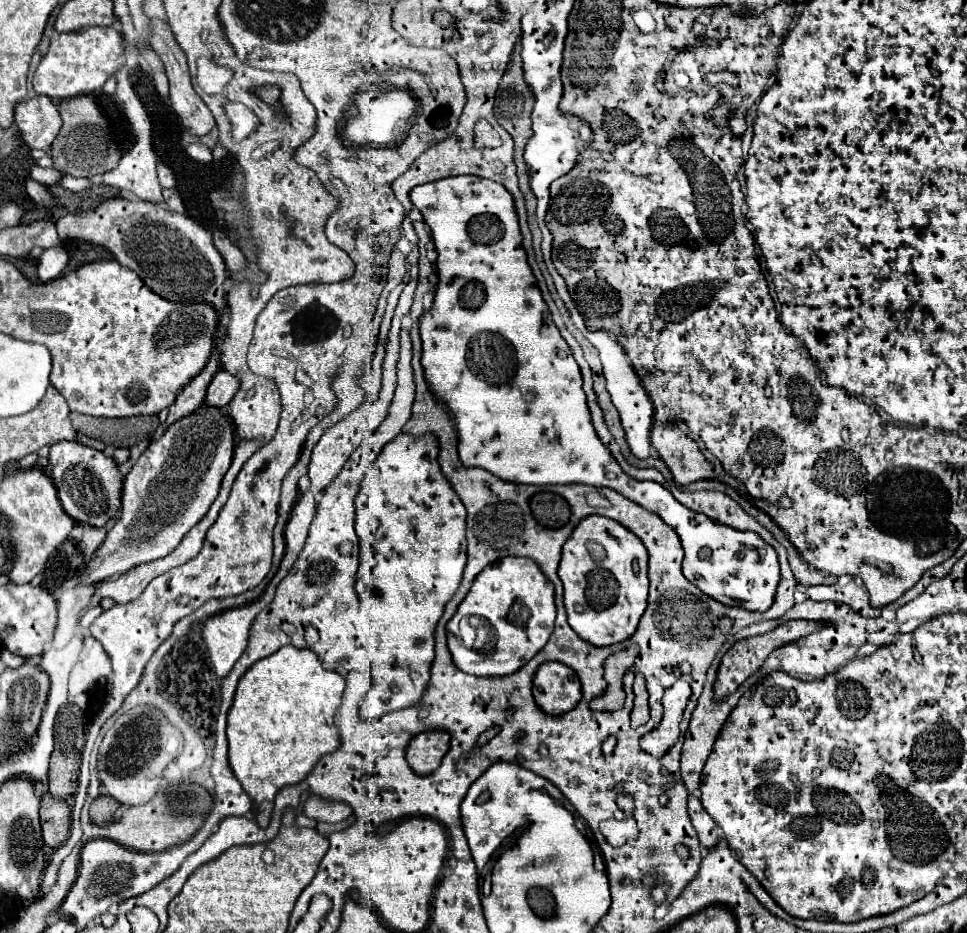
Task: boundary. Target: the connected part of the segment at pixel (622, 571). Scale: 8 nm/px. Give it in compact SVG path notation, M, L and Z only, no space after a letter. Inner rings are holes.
M584 517L562 547L558 577L564 583L564 607L570 627L580 639L606 647L628 639L646 609L648 553L640 539L622 523L602 517Z

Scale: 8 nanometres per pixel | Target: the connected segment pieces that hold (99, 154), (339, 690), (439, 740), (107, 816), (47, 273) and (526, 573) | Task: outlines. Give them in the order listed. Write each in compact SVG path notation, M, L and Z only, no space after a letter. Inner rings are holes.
M88 95L72 97L70 101L62 101L58 105L62 115L62 129L52 143L52 161L54 169L72 175L72 177L94 177L104 171L110 171L120 161L120 149L114 141L110 141L110 127L102 113L98 111L96 103Z
M284 645L270 657L256 661L240 679L234 703L228 711L228 757L234 777L240 781L244 791L254 801L256 821L260 827L266 827L272 815L274 797L284 785L302 781L318 759L326 753L332 753L340 745L338 729L334 725L334 713L340 707L344 693L344 677L336 671L322 667L318 655L312 649L298 649L294 645Z
M424 731L416 735L406 749L406 761L410 769L418 775L434 773L448 751L448 739L450 737L446 731Z
M98 795L92 801L92 805L90 805L90 819L96 825L106 825L114 817L114 813L116 813L118 807L120 807L120 803L114 797L110 797L110 795Z
M56 245L56 247L50 247L50 249L44 249L40 261L38 261L38 277L42 283L46 281L52 281L56 279L64 267L68 263L68 253L62 245Z
M504 557L486 569L480 571L480 575L474 579L472 589L464 597L464 601L458 605L456 615L448 621L448 647L454 659L454 665L474 677L496 677L496 675L510 675L518 671L522 665L526 665L548 641L554 629L554 617L556 617L556 607L554 607L554 585L544 577L544 573L538 569L538 565L532 559L526 557ZM478 615L490 621L490 625L496 629L496 651L492 655L484 655L472 649L466 649L460 641L458 629L454 629L454 623L458 623L462 617Z

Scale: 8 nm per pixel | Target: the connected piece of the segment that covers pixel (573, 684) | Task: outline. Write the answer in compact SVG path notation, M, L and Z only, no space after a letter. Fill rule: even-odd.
M542 663L534 675L534 701L550 715L560 715L578 705L582 687L576 671L564 663Z

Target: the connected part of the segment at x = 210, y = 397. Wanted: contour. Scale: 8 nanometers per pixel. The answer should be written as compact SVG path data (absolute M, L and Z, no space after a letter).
M218 371L212 377L212 383L208 385L204 405L206 407L226 407L226 403L232 399L232 395L238 391L238 379L234 375L228 375L226 371Z

